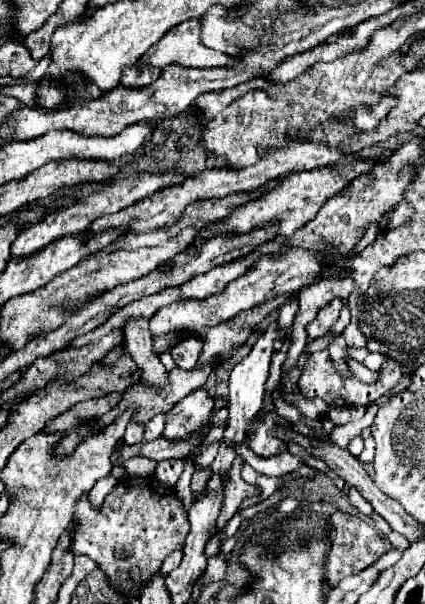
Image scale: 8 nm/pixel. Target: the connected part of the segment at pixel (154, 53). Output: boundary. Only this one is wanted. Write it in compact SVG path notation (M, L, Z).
M201 18L185 20L171 28L157 44L153 44L147 52L147 64L165 68L167 64L183 64L197 62L197 68L215 68L215 66L237 66L239 60L235 56L227 56L207 48L201 42Z

